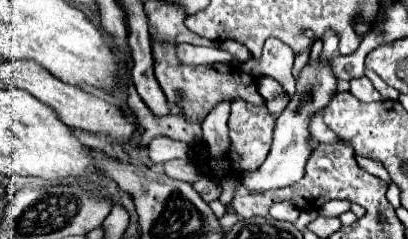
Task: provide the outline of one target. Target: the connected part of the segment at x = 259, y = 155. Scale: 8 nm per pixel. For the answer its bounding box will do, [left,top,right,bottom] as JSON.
[228,100,275,170]

